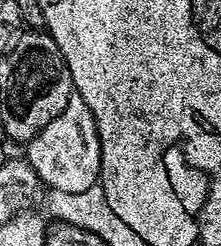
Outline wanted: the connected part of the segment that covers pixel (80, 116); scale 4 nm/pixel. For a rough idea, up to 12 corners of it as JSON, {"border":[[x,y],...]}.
{"border":[[71,95],[26,141],[25,159],[51,192],[99,184],[93,110]]}

